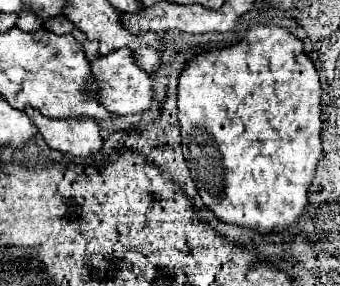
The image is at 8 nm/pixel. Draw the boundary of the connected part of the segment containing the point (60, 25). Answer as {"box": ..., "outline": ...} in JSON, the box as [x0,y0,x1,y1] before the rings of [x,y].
{"box":[45,17,73,35],"outline":[[[51,17],[45,23],[45,29],[51,33],[57,33],[57,35],[65,35],[65,33],[73,31],[73,23],[69,23],[69,19],[65,19],[65,17]]]}

